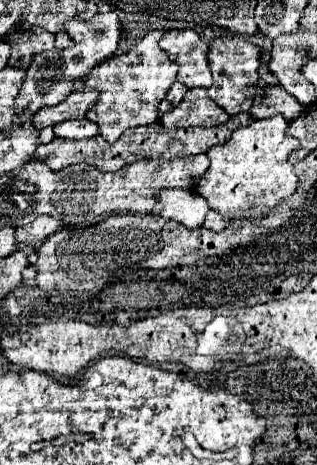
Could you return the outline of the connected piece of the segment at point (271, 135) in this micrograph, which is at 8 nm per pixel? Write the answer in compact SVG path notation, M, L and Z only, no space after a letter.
M282 114L256 120L234 130L228 142L206 152L210 158L210 168L198 182L196 192L206 198L212 210L220 212L228 220L264 218L274 210L274 206L288 200L296 192L298 178L288 162L288 156L300 146L300 142L286 136L286 128L288 122L282 118Z

